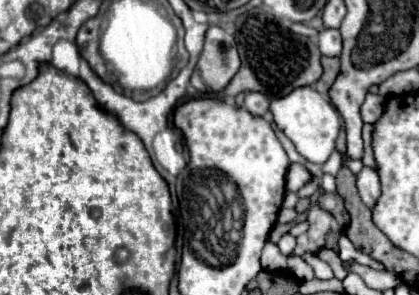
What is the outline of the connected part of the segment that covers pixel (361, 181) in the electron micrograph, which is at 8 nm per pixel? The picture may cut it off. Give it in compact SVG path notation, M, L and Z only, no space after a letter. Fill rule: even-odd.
M362 168L358 174L356 174L356 186L358 186L358 192L360 192L360 198L362 202L372 208L380 196L380 180L378 180L378 174L376 170L372 168Z

